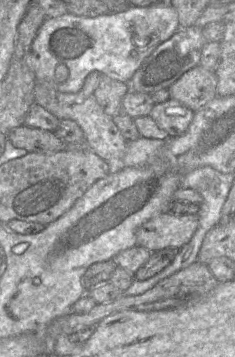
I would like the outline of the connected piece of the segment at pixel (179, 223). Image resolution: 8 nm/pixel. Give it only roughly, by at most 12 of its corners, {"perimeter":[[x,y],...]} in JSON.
{"perimeter":[[172,211],[145,222],[136,244],[150,252],[180,249],[198,216]]}

